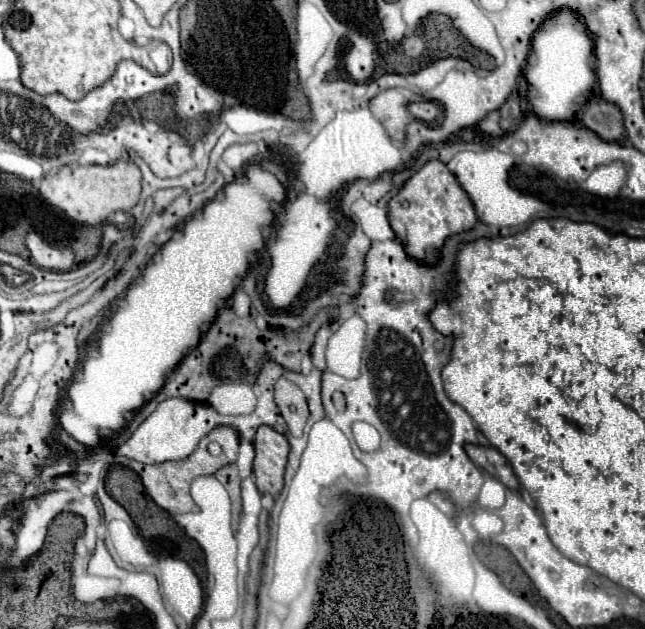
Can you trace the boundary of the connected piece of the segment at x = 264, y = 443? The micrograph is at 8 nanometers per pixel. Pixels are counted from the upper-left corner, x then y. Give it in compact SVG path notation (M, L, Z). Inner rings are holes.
M261 426L255 436L255 462L253 474L255 484L261 492L277 498L283 490L283 474L289 456L289 442L283 434L275 432L271 426Z

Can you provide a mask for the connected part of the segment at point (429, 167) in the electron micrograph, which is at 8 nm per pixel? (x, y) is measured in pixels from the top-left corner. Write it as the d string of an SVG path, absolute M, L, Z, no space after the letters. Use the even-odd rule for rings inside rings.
M439 160L427 162L389 202L389 220L395 236L401 240L407 256L423 266L435 266L439 262L439 252L445 240L453 234L471 230L477 224L475 214L477 212L467 192L459 188L455 176Z

